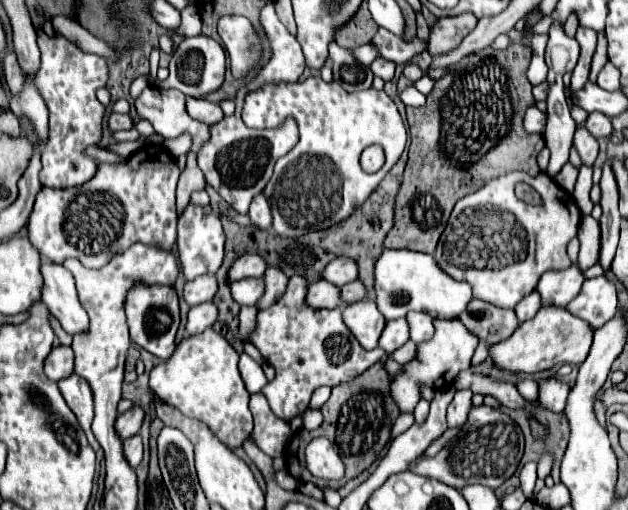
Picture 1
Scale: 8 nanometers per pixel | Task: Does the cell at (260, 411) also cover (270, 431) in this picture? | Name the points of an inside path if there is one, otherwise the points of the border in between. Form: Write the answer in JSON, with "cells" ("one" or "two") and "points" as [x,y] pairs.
{"cells":"one","points":[[263,421]]}

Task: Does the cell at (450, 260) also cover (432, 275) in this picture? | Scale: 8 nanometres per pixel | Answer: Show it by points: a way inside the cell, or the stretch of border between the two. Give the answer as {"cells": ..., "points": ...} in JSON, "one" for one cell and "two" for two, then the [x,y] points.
{"cells":"two","points":[[434,255],[438,266],[444,272],[447,272],[454,280],[468,282],[472,286],[475,299]]}

